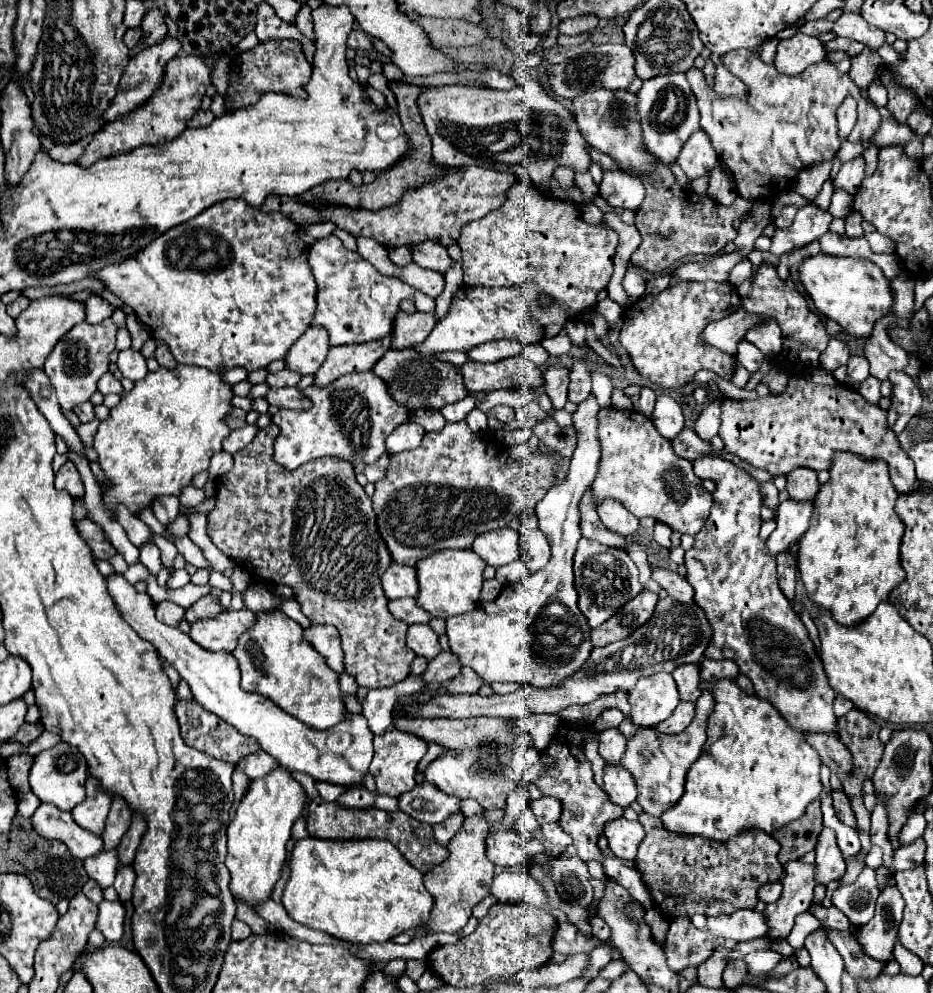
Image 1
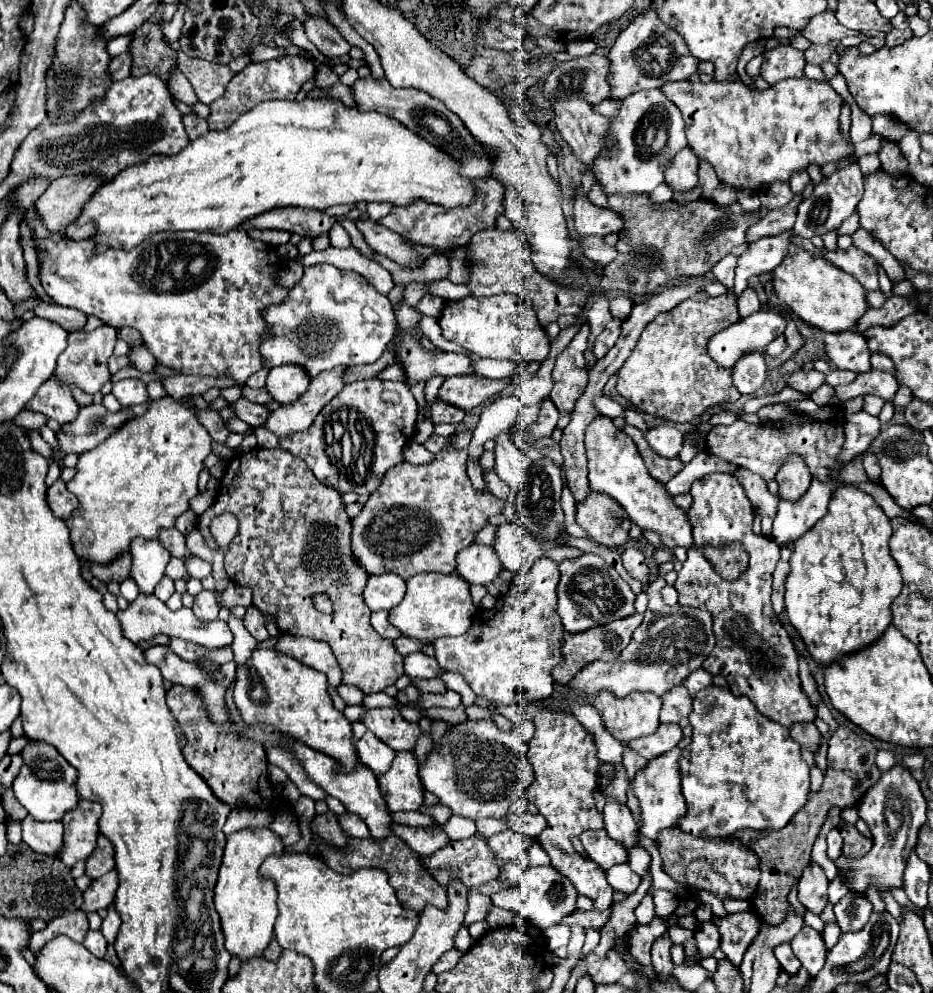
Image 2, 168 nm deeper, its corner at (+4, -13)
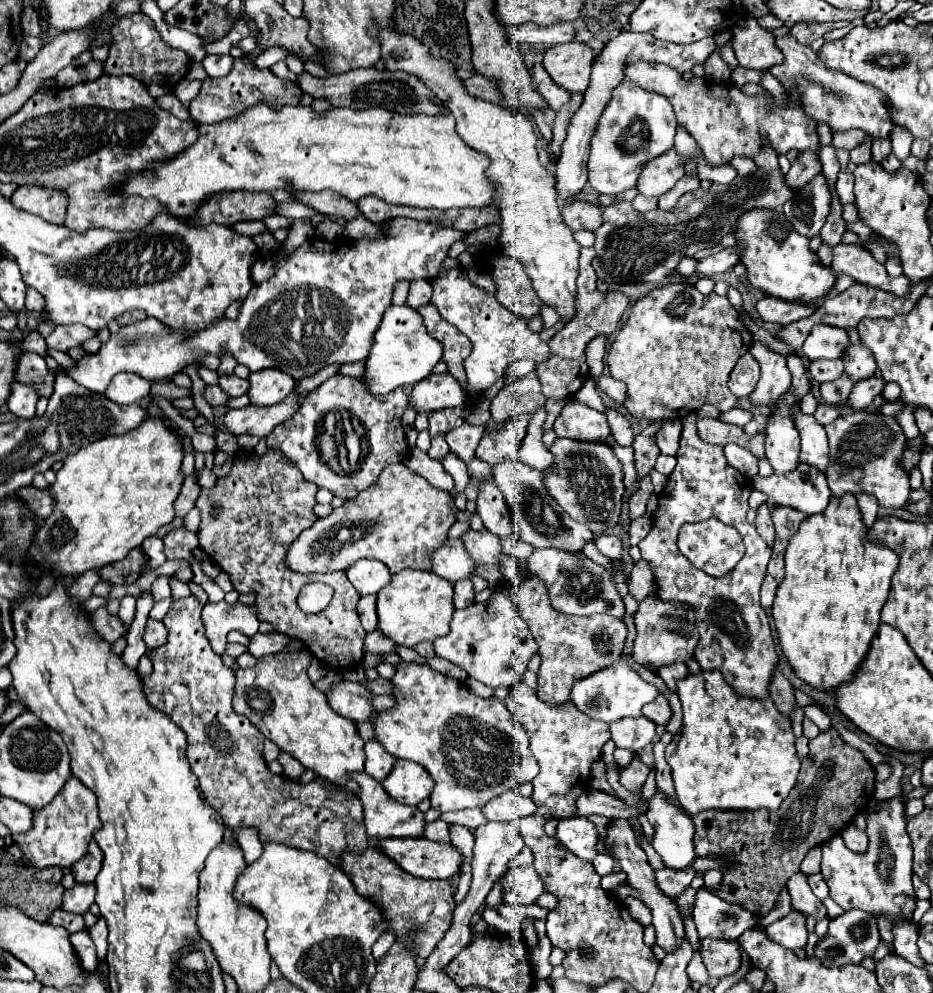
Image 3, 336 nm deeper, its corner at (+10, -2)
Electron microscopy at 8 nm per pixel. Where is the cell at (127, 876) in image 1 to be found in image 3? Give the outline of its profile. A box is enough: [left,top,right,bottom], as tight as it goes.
[90,917,108,959]

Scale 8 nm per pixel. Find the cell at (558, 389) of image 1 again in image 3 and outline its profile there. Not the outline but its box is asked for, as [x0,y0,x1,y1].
[476,413,532,463]

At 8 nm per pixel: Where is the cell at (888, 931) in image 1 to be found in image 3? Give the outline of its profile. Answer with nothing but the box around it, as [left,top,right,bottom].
[814,911,880,967]

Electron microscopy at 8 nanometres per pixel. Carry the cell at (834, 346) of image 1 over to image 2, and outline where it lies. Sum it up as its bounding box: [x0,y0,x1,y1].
[786,370,824,394]

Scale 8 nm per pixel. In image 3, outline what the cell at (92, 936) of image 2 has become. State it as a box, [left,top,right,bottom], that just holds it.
[70,929,98,971]

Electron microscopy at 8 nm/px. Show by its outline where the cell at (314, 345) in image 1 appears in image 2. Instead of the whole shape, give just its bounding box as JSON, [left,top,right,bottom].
[266,366,308,404]

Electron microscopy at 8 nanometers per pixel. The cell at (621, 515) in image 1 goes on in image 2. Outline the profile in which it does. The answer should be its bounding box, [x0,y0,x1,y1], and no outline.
[576,490,632,548]

